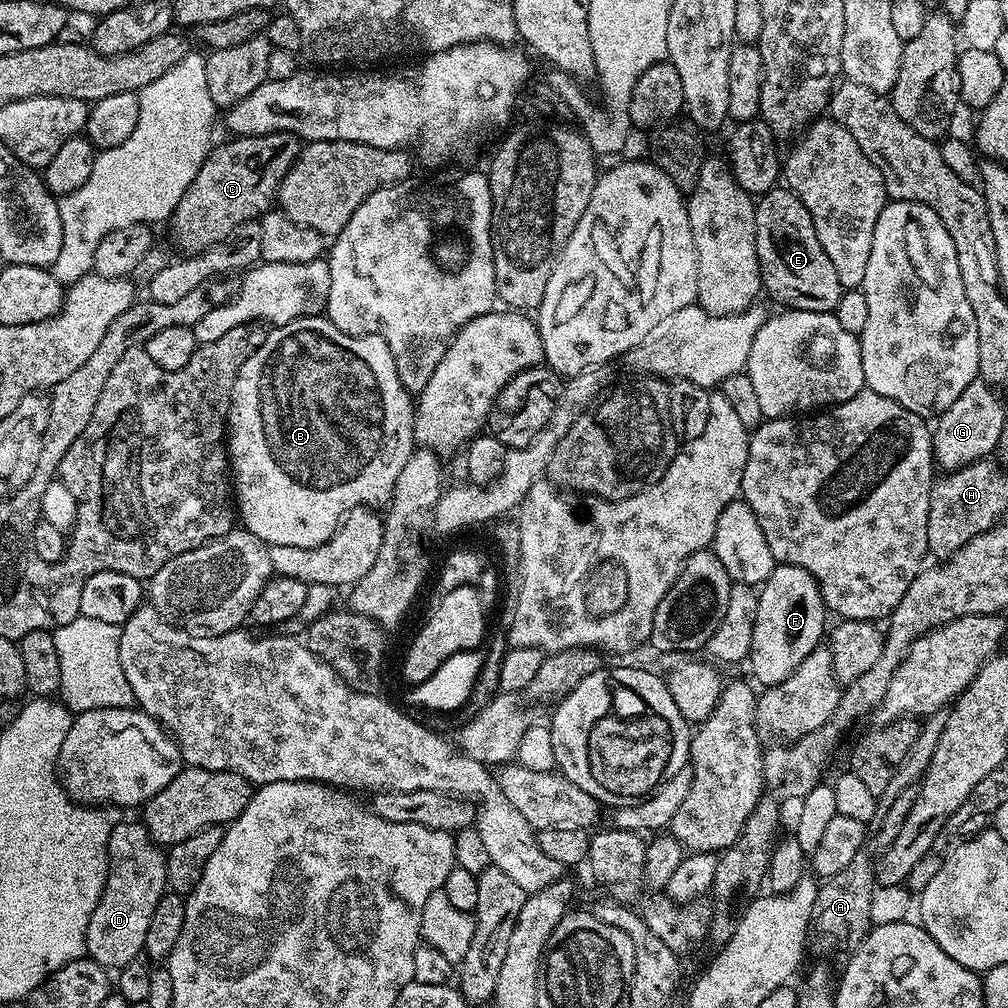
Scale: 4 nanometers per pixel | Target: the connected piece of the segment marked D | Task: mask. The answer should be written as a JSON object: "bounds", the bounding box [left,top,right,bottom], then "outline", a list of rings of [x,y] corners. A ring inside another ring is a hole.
{"bounds":[86,822,167,970],"outline":[[[121,822],[114,826],[108,843],[106,886],[86,926],[87,959],[98,962],[106,970],[119,970],[137,959],[144,951],[154,906],[158,906],[167,888],[165,849],[152,841],[143,823]]]}

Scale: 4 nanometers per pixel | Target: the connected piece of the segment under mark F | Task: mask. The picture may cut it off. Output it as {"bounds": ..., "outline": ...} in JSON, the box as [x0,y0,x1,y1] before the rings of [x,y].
{"bounds":[750,564,826,688],"outline":[[[777,564],[770,578],[759,585],[758,591],[758,618],[754,618],[754,642],[750,657],[751,679],[757,685],[772,688],[775,684],[786,682],[786,678],[790,678],[790,674],[802,666],[806,654],[821,647],[826,636],[826,609],[818,582],[810,573],[802,570],[802,566]]]}

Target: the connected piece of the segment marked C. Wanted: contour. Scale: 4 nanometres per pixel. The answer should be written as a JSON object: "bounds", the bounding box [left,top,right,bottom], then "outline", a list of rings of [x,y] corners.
{"bounds":[171,132,302,253],"outline":[[[289,132],[238,136],[229,141],[229,144],[217,143],[209,151],[194,182],[190,182],[186,194],[182,194],[178,206],[171,214],[172,240],[181,248],[181,253],[205,252],[210,246],[222,242],[240,224],[245,224],[248,220],[259,221],[260,217],[277,203],[280,184],[300,159],[302,141],[300,137]]]}

